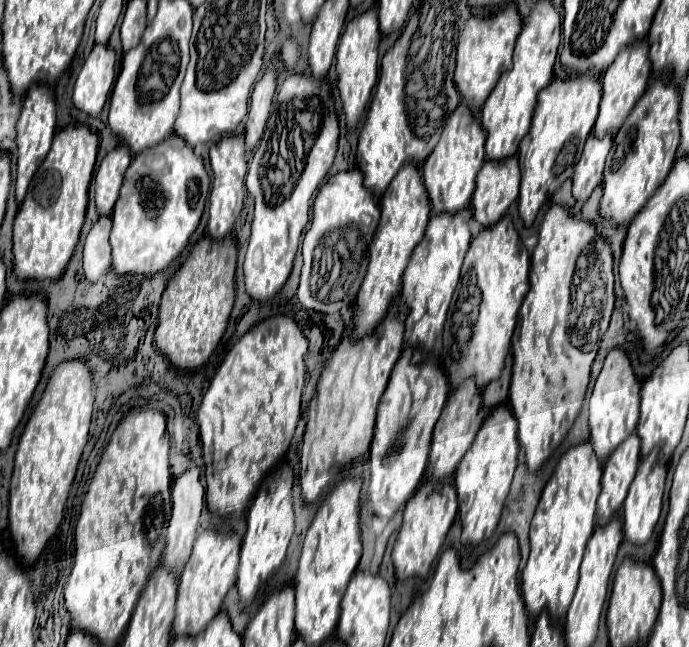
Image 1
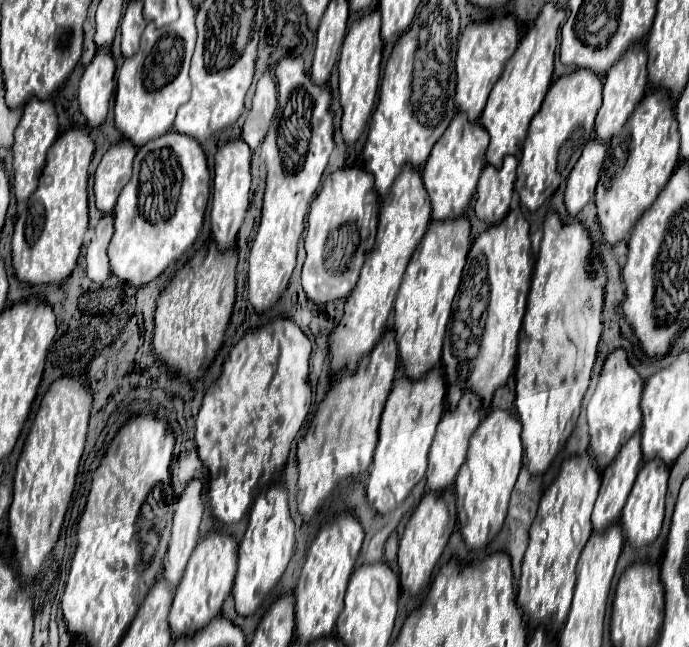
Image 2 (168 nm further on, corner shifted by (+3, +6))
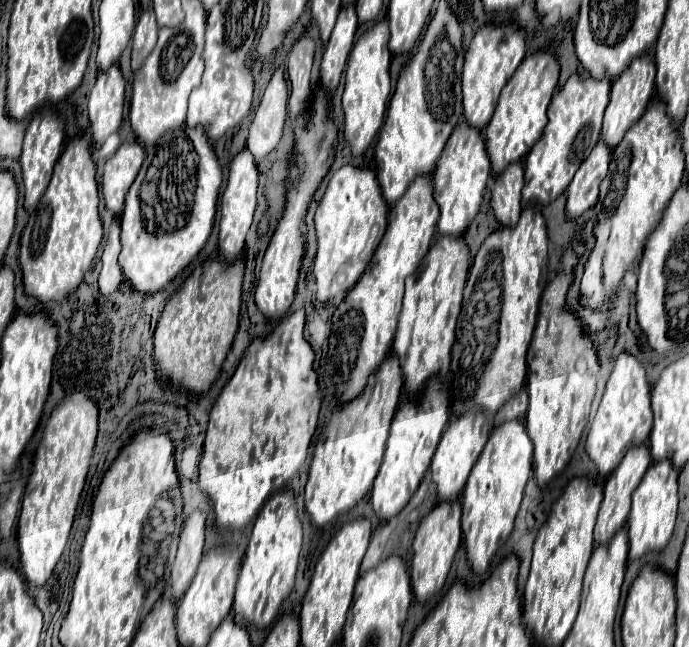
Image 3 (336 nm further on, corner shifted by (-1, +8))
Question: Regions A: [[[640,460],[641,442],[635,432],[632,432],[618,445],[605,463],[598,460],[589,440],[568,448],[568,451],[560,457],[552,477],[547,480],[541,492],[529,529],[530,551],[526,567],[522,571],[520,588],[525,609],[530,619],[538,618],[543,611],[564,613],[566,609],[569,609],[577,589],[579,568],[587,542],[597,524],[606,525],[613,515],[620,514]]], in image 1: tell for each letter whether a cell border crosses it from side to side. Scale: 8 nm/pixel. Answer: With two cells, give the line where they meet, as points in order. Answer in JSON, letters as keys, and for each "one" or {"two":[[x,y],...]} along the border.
{"A":{"two":[[603,463],[600,491],[596,499],[597,523]]}}

